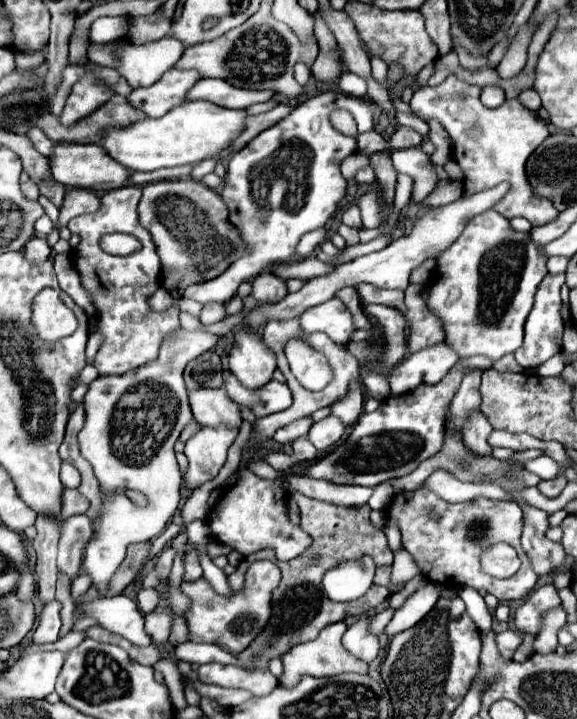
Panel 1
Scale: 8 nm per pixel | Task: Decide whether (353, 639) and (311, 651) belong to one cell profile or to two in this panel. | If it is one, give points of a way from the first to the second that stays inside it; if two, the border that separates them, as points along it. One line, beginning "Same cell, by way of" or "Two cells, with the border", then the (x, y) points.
Two cells, with the border (348, 627), (347, 632), (342, 638), (343, 645), (347, 648), (348, 652), (351, 652), (351, 655), (369, 664)

